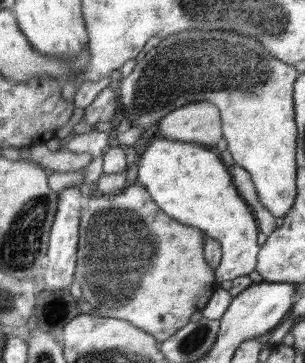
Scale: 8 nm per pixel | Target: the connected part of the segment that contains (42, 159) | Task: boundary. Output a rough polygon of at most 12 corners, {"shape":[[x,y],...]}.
{"shape":[[29,147],[32,162],[49,173],[88,166],[90,153]]}

